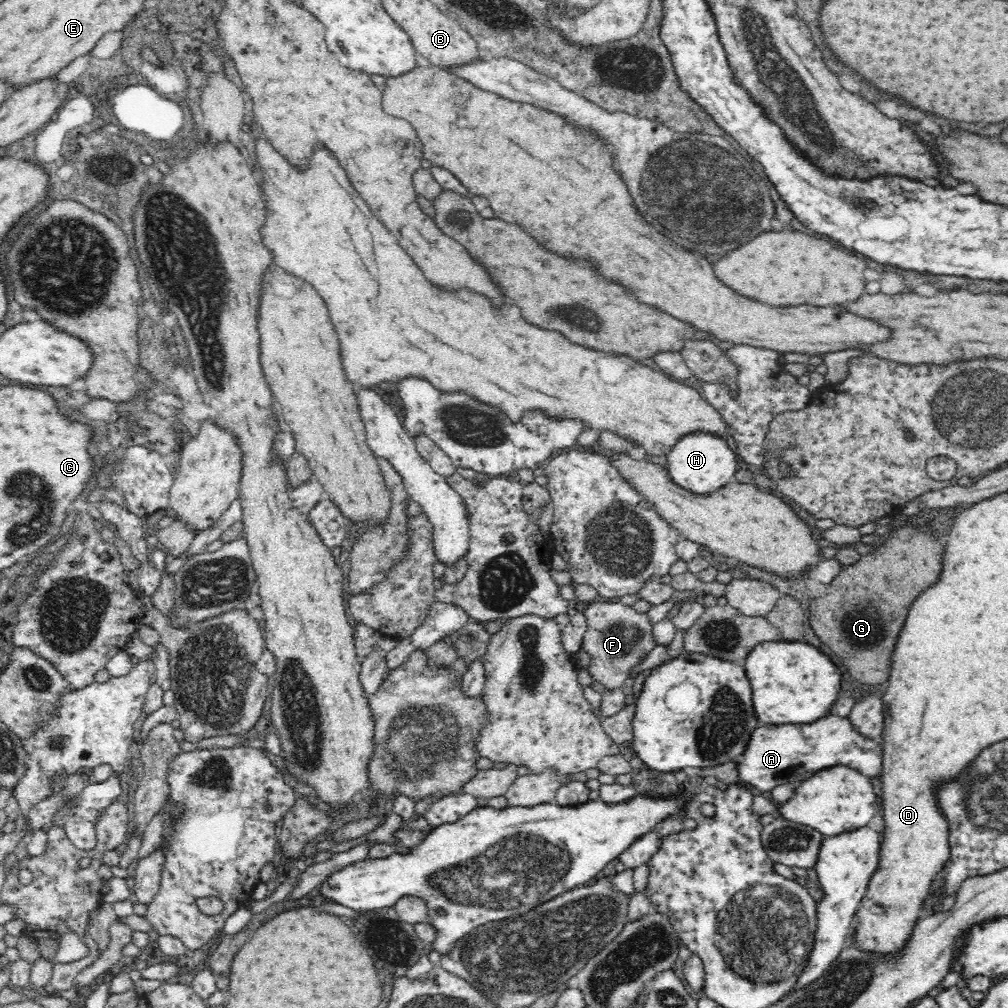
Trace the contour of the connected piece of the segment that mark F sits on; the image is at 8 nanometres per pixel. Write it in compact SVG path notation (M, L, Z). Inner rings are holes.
M601 600L589 604L584 610L588 621L587 631L581 646L590 656L588 672L594 680L607 689L615 689L629 678L632 668L640 664L655 648L652 639L652 622L646 614L638 614L630 605L616 600Z

